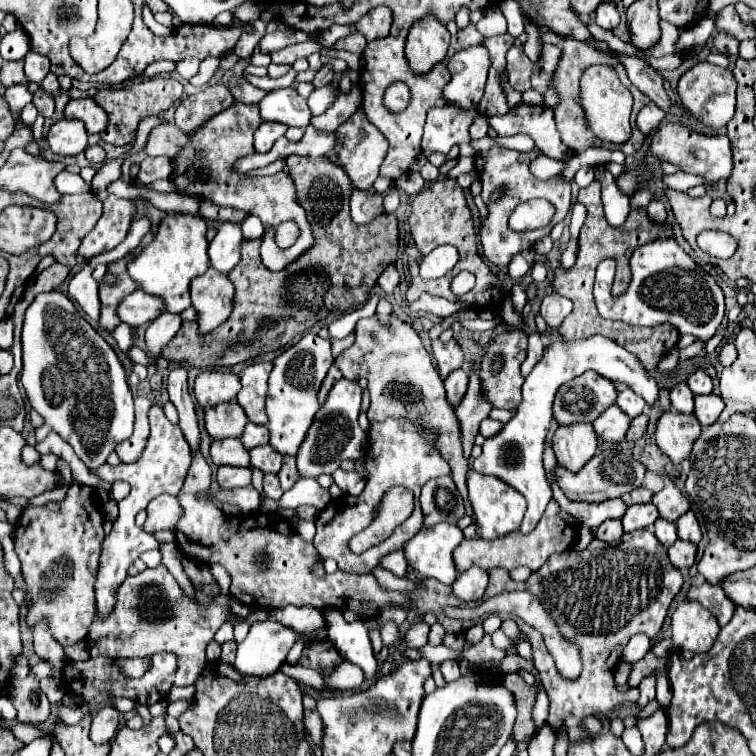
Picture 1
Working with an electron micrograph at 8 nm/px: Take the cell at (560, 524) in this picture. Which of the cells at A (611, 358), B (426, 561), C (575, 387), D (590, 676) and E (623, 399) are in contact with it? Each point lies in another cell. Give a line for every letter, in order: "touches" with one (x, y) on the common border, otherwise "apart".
A: touches (538, 522)
B: touches (453, 559)
C: apart
D: touches (548, 559)
E: apart

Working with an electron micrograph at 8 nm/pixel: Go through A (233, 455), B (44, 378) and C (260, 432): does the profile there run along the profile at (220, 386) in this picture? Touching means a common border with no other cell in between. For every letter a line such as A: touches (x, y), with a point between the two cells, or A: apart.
A: apart
B: apart
C: apart

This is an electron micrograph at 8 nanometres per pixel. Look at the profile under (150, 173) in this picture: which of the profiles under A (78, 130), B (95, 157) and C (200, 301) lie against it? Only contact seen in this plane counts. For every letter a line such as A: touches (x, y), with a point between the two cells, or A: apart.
A: apart
B: apart
C: apart

